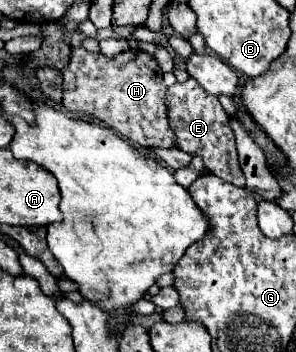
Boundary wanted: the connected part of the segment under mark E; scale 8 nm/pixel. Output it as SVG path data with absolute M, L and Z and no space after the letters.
M192 78L186 82L176 82L166 92L166 108L170 126L176 130L176 146L188 154L198 154L204 160L204 166L218 178L234 184L244 186L244 174L238 166L238 154L234 146L234 132L230 130L230 116L220 106L218 98L206 94Z

